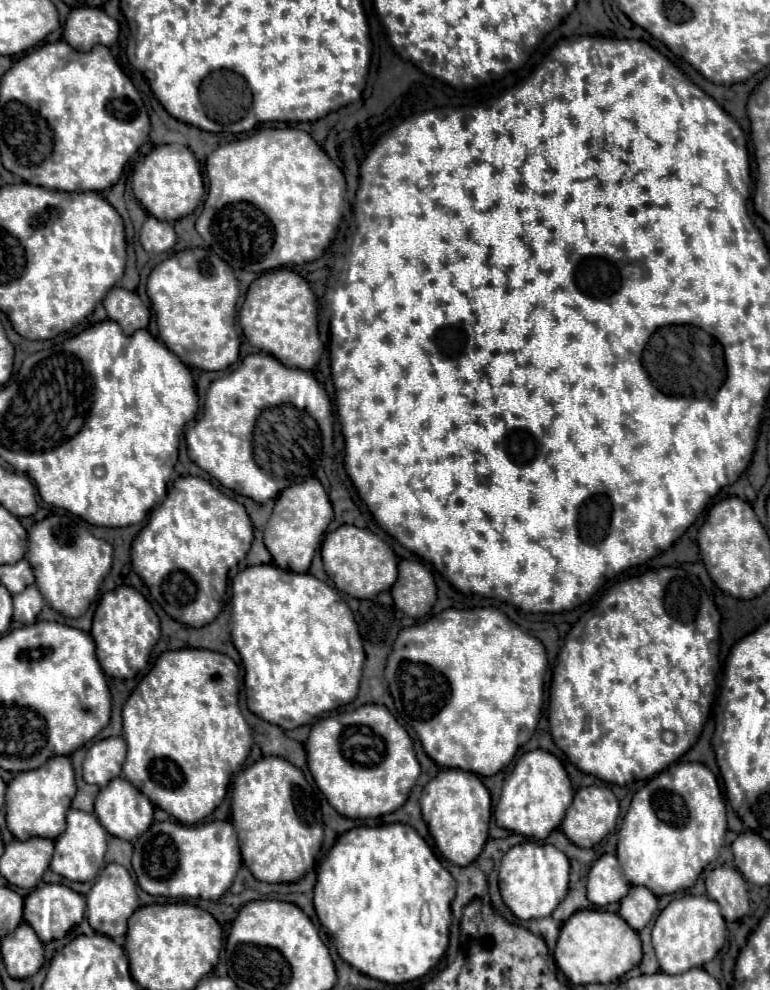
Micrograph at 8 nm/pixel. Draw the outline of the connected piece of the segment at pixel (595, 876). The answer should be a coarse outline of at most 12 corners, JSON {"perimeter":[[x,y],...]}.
{"perimeter":[[603,854],[587,876],[587,898],[599,908],[629,888],[615,854]]}

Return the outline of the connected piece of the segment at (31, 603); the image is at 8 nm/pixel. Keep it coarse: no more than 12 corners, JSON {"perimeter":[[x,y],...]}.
{"perimeter":[[37,586],[13,596],[13,620],[33,624],[43,608]]}

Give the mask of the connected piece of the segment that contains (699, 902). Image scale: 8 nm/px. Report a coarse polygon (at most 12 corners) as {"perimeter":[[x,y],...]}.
{"perimeter":[[673,900],[655,920],[665,974],[715,958],[725,944],[719,904]]}

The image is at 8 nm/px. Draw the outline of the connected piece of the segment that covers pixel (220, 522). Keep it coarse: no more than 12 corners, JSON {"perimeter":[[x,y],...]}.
{"perimeter":[[181,476],[131,546],[177,622],[221,610],[253,542],[245,508]]}

